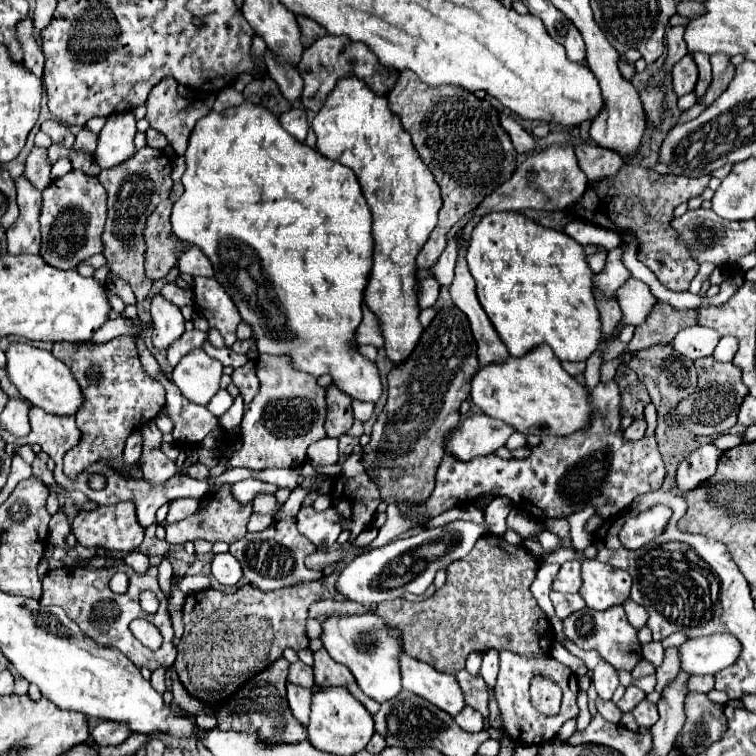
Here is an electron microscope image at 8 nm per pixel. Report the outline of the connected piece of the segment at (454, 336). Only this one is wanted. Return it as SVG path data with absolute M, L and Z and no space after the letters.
M441 308L435 320L425 328L417 348L409 356L405 364L395 366L389 374L389 390L387 402L383 408L383 416L377 416L373 424L371 440L363 446L363 462L367 476L379 486L381 500L387 504L423 504L433 488L435 488L435 470L445 454L445 436L459 424L459 406L469 396L469 382L477 374L477 346L473 334L469 330L469 322L461 310Z

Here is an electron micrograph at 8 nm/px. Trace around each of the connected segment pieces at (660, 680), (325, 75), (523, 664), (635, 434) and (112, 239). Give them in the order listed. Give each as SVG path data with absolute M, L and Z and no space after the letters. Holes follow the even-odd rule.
M667 648L665 650L665 658L661 662L661 666L657 668L657 692L663 692L663 686L669 684L669 680L673 680L679 672L679 648Z
M331 34L319 38L311 48L307 48L303 52L303 58L297 64L297 70L305 82L301 102L305 108L309 108L313 112L319 112L319 108L325 104L325 98L333 92L337 82L345 76L355 76L355 78L363 80L369 86L369 90L373 90L379 96L387 96L395 88L397 78L399 78L397 70L381 66L377 62L377 56L369 50L369 46L359 44L359 42L351 42L345 36L331 36ZM339 68L341 68L341 72L335 72Z
M507 650L499 652L499 678L497 678L497 684L495 684L495 700L499 704L503 728L507 730L507 734L511 736L513 742L539 746L539 744L553 740L557 736L559 728L563 726L563 722L577 718L577 714L579 714L577 694L579 694L577 676L573 676L573 672L567 666L563 666L561 662L551 660L551 658L549 660L527 660L527 658L517 658L517 654L509 654ZM533 674L555 680L559 684L559 688L563 690L561 712L555 718L549 718L549 716L545 716L545 714L541 714L533 708L531 694L529 694L529 684L531 684Z
M641 418L641 420L635 420L627 430L625 430L625 438L629 438L629 440L637 440L637 438L643 438L643 434L645 434L645 430L647 430L647 422L645 422L645 418Z
M145 146L135 152L133 158L125 160L121 166L101 170L99 182L107 190L109 196L109 214L107 224L103 230L103 254L107 258L109 272L123 282L127 282L137 296L139 302L143 302L153 286L153 280L145 274L145 238L143 230L147 226L147 218L157 208L157 204L165 198L169 198L173 180L171 180L171 160L165 156L163 150Z

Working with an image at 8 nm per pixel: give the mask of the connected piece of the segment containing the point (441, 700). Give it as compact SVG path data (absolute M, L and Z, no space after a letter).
M401 654L403 688L429 700L437 708L451 716L457 716L465 708L463 692L453 674L441 674L433 666Z

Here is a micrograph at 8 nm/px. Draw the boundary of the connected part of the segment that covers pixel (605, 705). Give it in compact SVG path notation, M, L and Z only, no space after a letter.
M597 698L597 712L605 718L605 720L609 720L609 722L621 722L621 712L617 712L617 706L611 702L611 700L601 700L601 698Z

